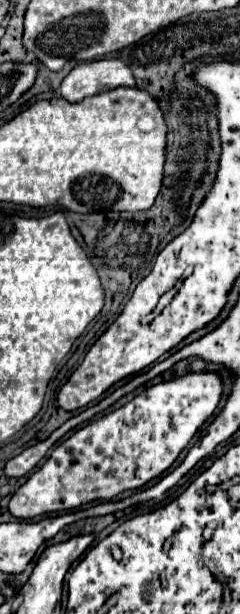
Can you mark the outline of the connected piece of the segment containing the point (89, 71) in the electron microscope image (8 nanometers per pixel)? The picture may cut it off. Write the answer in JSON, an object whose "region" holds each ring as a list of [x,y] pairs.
{"region":[[[102,59],[76,65],[60,85],[60,95],[70,103],[116,87],[134,87],[134,75],[120,59]]]}

